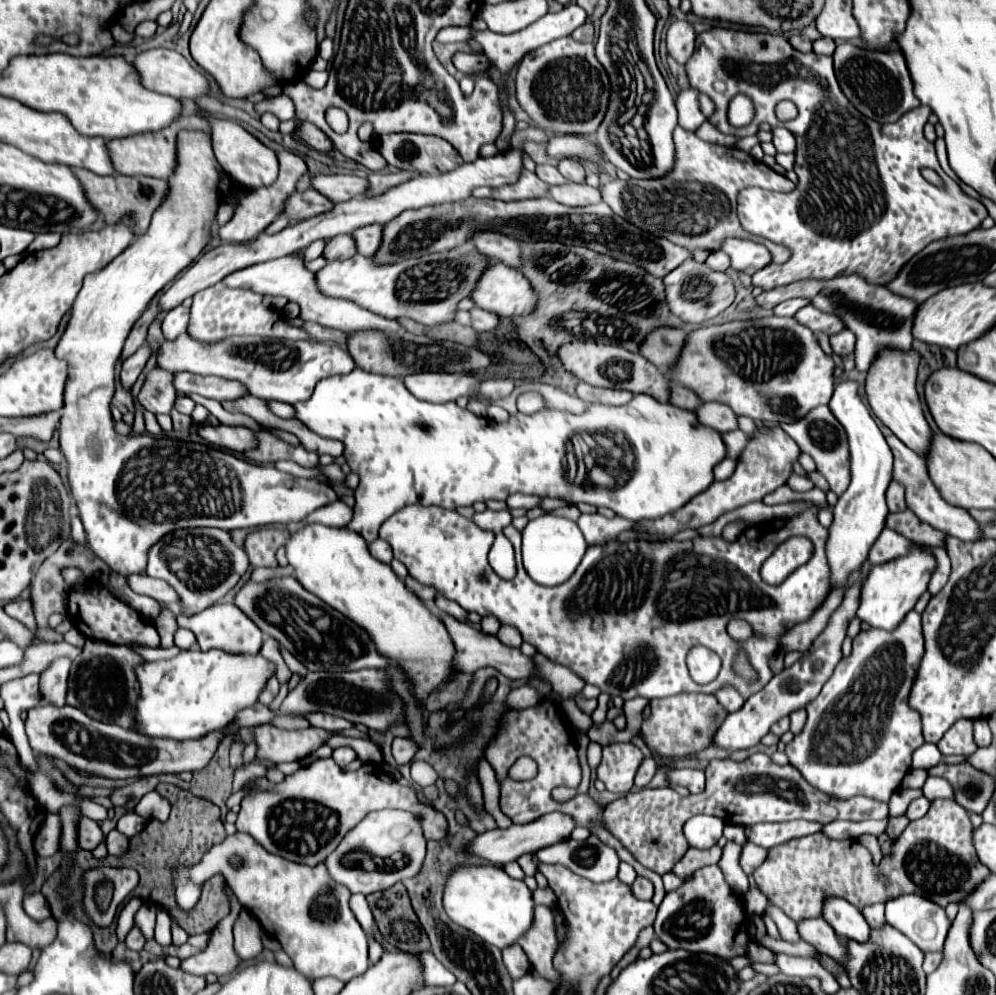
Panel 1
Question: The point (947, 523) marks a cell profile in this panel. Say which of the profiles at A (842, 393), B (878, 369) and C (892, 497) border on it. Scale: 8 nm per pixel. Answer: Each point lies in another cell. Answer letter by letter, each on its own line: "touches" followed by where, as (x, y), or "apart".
A: touches (892, 456)
B: touches (908, 446)
C: touches (904, 491)

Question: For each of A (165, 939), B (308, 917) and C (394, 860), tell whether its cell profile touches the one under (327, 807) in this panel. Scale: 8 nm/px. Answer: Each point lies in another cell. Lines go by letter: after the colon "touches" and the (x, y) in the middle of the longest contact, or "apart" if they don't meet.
A: apart
B: touches (276, 853)
C: touches (377, 810)

